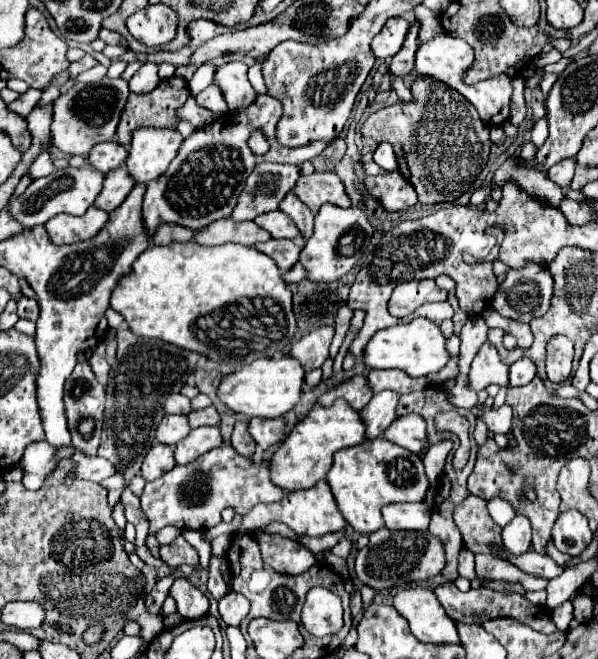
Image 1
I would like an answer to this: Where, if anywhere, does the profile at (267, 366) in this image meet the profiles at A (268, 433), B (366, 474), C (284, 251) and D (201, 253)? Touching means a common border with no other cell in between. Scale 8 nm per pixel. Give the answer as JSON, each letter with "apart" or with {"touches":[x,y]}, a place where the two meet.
{"A":{"touches":[266,417]},"B":"apart","C":"apart","D":{"touches":[255,360]}}

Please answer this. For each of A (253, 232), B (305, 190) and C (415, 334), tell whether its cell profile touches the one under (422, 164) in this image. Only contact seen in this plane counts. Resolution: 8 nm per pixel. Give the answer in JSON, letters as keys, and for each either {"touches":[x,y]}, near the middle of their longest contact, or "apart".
{"A":"apart","B":"apart","C":"apart"}

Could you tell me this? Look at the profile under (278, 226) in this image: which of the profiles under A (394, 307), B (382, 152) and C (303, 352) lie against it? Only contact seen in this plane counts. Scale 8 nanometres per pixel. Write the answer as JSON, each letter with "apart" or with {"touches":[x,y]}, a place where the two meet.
{"A":"apart","B":"apart","C":"apart"}

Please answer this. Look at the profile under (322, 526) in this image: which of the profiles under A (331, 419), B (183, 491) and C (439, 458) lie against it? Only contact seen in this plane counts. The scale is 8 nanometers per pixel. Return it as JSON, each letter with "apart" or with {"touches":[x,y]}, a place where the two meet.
{"A":{"touches":[305,488]},"B":{"touches":[265,502]},"C":"apart"}

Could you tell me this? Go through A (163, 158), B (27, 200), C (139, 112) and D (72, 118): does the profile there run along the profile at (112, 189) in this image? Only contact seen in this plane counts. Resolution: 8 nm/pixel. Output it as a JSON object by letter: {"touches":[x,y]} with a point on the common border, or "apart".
{"A":{"touches":[130,173]},"B":{"touches":[100,189]},"C":"apart","D":"apart"}

